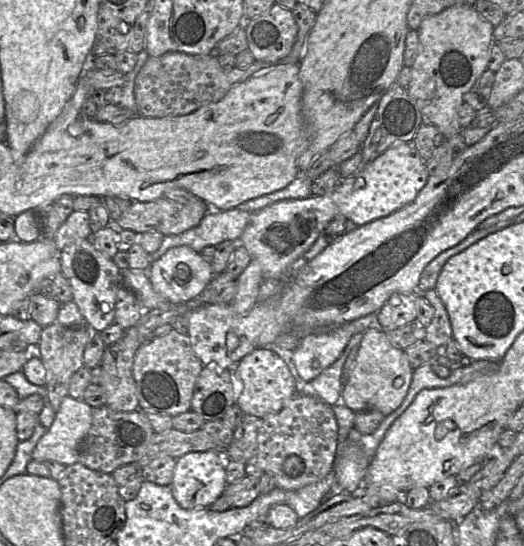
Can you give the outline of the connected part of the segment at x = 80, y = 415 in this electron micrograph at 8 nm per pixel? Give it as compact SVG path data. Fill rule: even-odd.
M66 396L51 427L33 450L32 460L54 461L64 466L78 463L80 446L92 424L92 409L83 400Z

